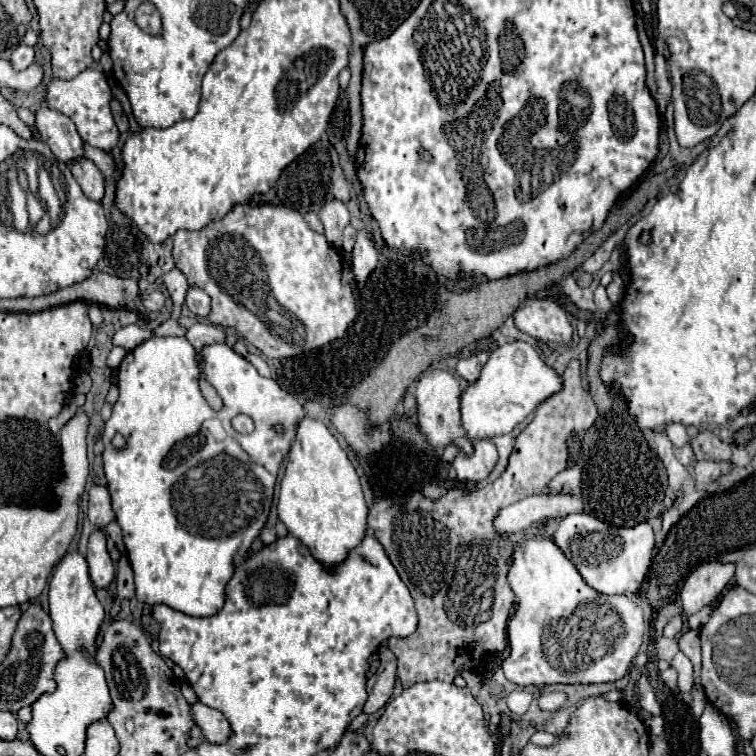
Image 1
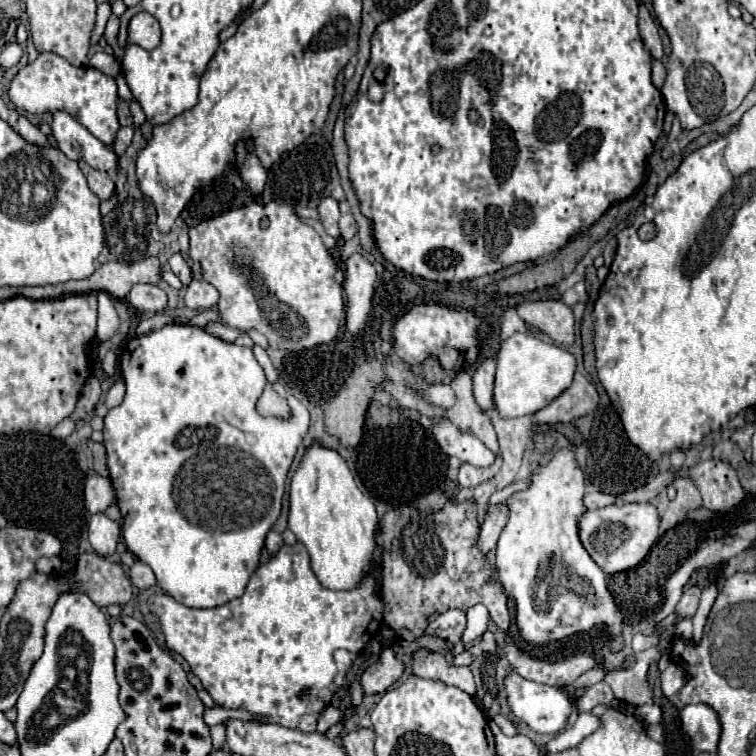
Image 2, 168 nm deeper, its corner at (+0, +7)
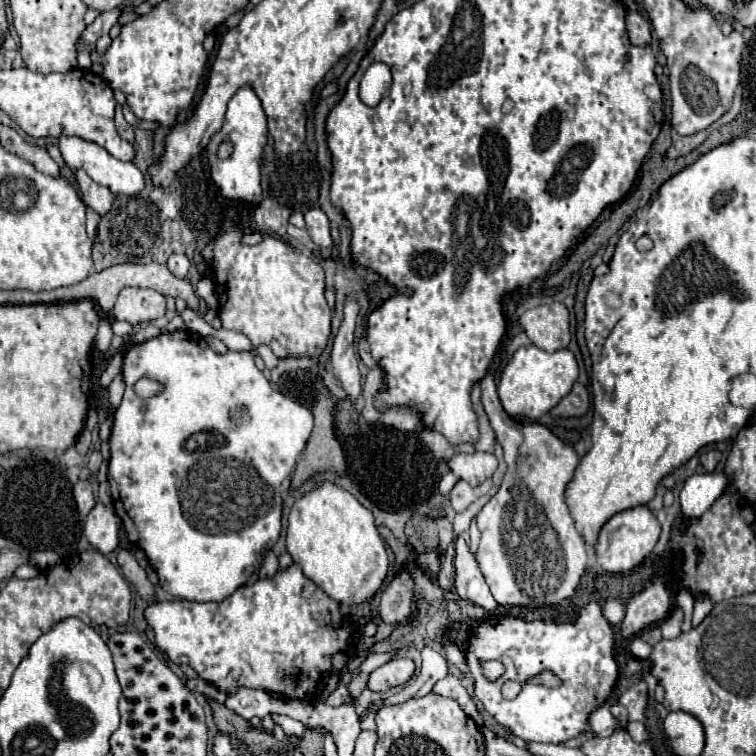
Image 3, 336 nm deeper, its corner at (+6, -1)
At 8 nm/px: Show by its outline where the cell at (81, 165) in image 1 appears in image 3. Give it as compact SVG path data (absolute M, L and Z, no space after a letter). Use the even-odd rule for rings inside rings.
M77 170L75 172L75 178L77 178L77 184L79 184L79 190L81 190L81 196L83 196L83 202L93 208L99 216L105 216L111 206L113 206L113 200L115 196L111 194L109 188L93 182L85 170Z

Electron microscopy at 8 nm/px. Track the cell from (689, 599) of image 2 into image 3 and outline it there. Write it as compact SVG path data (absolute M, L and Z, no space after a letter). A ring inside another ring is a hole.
M677 606L673 610L673 614L669 614L663 622L661 622L661 630L663 630L663 638L675 638L681 634L681 624L683 624L683 610Z

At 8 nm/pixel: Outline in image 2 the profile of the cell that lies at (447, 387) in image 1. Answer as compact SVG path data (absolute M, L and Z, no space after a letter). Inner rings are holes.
M435 418L435 426L431 428L431 432L441 450L449 456L459 458L461 462L473 464L477 468L487 468L495 460L493 452L483 442L479 442L471 432L461 432L451 422L441 422L439 418Z

